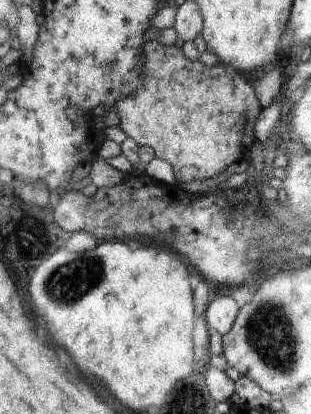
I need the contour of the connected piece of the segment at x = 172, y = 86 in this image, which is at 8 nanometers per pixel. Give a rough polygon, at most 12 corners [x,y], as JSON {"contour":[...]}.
{"contour":[[146,41],[119,127],[179,183],[244,160],[262,109],[226,63]]}

